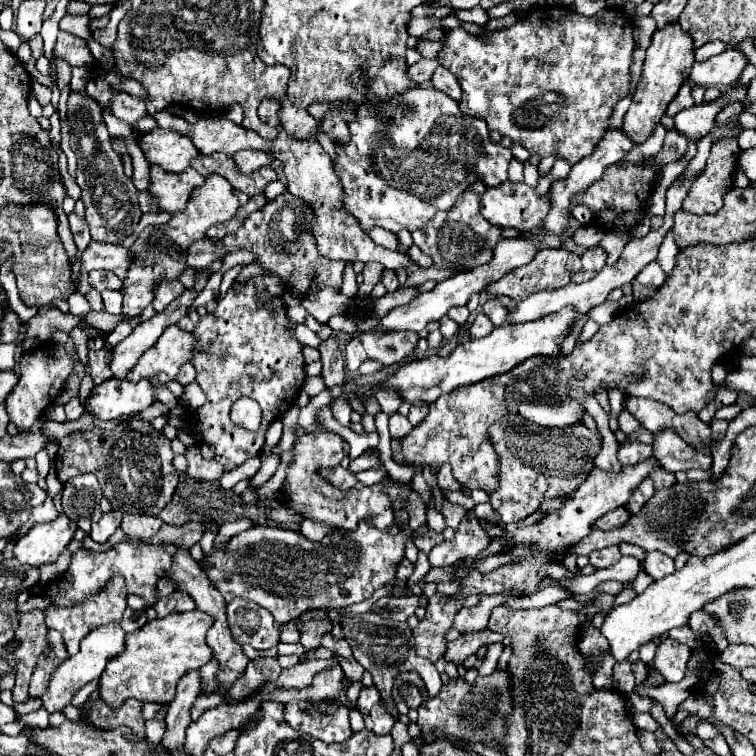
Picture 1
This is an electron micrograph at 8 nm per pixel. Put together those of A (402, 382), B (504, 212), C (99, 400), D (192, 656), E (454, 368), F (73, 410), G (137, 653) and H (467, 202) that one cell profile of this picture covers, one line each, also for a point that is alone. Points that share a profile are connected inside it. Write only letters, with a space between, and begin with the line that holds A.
A E
B
C
D G
F
H

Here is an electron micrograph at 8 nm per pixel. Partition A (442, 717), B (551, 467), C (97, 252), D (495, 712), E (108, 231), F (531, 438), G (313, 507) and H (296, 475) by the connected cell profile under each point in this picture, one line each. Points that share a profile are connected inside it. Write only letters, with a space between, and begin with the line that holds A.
A D
B F
C
E
G H

